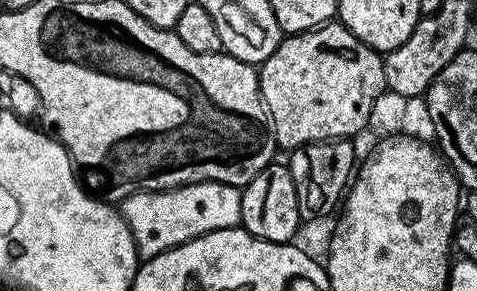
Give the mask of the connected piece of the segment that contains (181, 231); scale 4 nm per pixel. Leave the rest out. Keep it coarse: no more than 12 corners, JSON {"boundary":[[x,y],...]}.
{"boundary":[[220,181],[129,195],[140,258],[240,224],[242,192]]}

